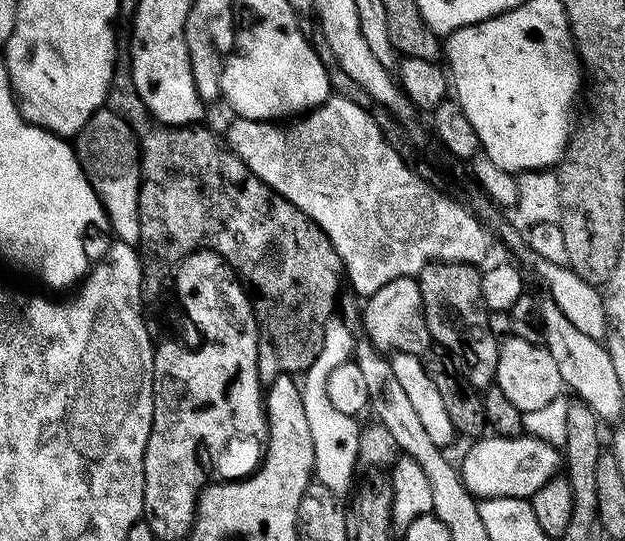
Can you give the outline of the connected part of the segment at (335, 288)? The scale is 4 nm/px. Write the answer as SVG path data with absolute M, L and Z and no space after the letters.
M122 54L117 57L114 66L114 77L112 78L110 89L106 95L105 107L109 108L111 112L114 112L120 118L124 118L124 122L128 122L128 126L138 138L138 151L142 158L142 185L138 188L140 238L136 245L136 251L142 261L142 302L148 331L152 334L157 333L158 320L154 315L158 312L158 299L161 298L162 291L168 288L168 277L171 275L172 269L177 266L185 256L193 252L199 250L215 252L221 260L226 261L226 265L228 265L234 272L234 275L242 281L243 285L248 289L249 295L252 297L254 317L258 320L258 377L262 380L263 385L268 386L274 382L276 378L282 376L294 376L295 374L305 372L308 366L312 366L316 354L320 354L320 346L324 342L326 323L335 315L334 303L338 300L338 291L341 290L342 284L344 288L342 259L340 258L340 254L336 254L336 250L332 246L328 234L324 234L324 230L320 230L320 226L315 220L308 218L308 214L304 214L299 208L292 206L292 202L288 202L283 196L275 194L264 181L253 176L248 170L248 166L224 143L223 137L219 135L219 133L217 136L212 129L202 128L203 126L171 126L169 124L159 124L155 122L150 113L146 111L144 102L136 90L136 82L132 78L132 70L130 69L129 55Z

